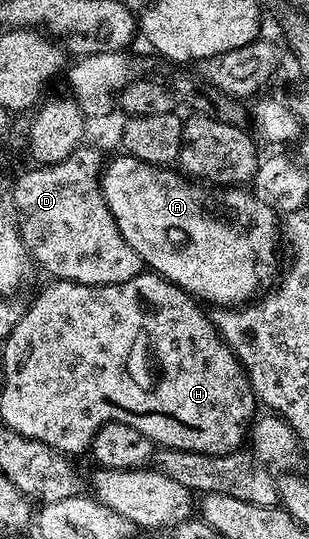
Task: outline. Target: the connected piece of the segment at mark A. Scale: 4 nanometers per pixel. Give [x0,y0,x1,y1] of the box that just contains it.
[100,153,282,308]

